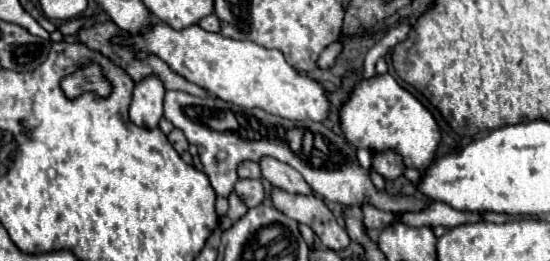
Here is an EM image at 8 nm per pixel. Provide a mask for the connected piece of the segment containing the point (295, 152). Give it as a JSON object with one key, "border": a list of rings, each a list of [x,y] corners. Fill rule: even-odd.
{"border":[[[168,90],[164,96],[164,118],[180,128],[186,134],[188,142],[198,146],[200,160],[204,162],[204,174],[210,178],[210,184],[218,196],[228,198],[234,192],[234,184],[238,182],[236,170],[242,162],[260,162],[264,156],[272,156],[298,170],[312,186],[314,194],[324,200],[344,206],[370,204],[382,212],[394,214],[424,212],[428,208],[428,202],[424,200],[412,196],[394,196],[386,190],[378,190],[370,180],[370,172],[358,166],[356,148],[348,144],[344,136],[328,130],[322,122],[286,120],[260,108],[242,110],[240,106],[224,102],[216,96],[198,98],[186,92],[172,90]]]}

